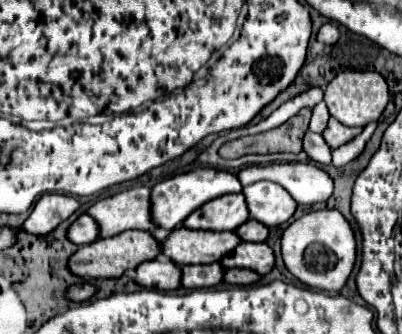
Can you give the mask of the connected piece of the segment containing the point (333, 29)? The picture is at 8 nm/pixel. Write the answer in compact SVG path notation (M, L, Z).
M334 23L322 25L320 31L318 31L318 35L316 35L316 39L320 43L324 43L324 45L334 45L338 41L338 37L340 37L340 33L338 33L338 27Z

